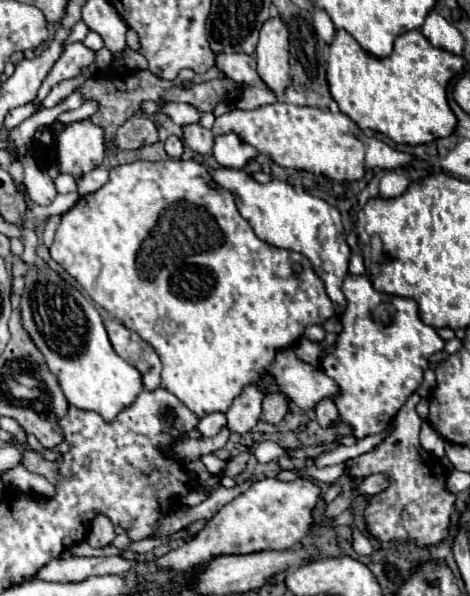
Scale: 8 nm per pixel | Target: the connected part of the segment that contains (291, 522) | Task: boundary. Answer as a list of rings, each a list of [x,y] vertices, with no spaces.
[[[276,478],[258,480],[244,494],[222,506],[218,514],[210,518],[206,526],[184,546],[158,558],[158,564],[180,572],[182,578],[188,578],[192,568],[202,566],[220,554],[250,554],[256,550],[294,548],[308,536],[314,524],[312,512],[320,494],[322,488],[316,482],[304,478],[296,478],[292,482],[280,482]]]

